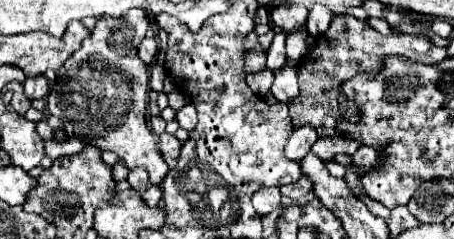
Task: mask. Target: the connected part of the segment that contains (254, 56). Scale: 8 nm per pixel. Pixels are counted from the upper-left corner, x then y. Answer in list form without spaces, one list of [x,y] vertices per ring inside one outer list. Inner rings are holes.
[[[261,45],[255,47],[255,51],[247,51],[245,55],[245,71],[255,73],[265,69],[265,53],[261,51]]]

